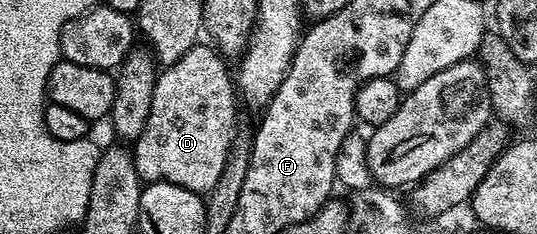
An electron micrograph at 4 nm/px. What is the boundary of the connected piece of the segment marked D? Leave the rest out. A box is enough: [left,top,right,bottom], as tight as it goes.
[131,43,239,195]

